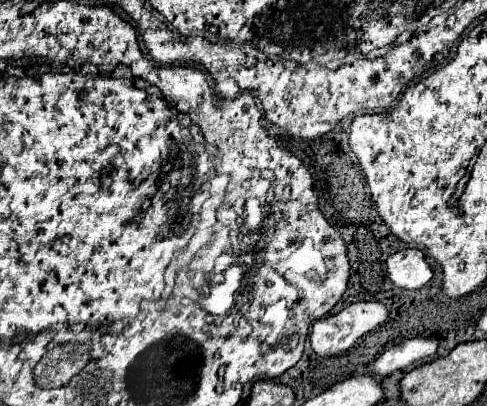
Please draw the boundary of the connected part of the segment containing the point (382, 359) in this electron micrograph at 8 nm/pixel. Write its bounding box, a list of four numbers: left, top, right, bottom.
[374,338,438,376]

